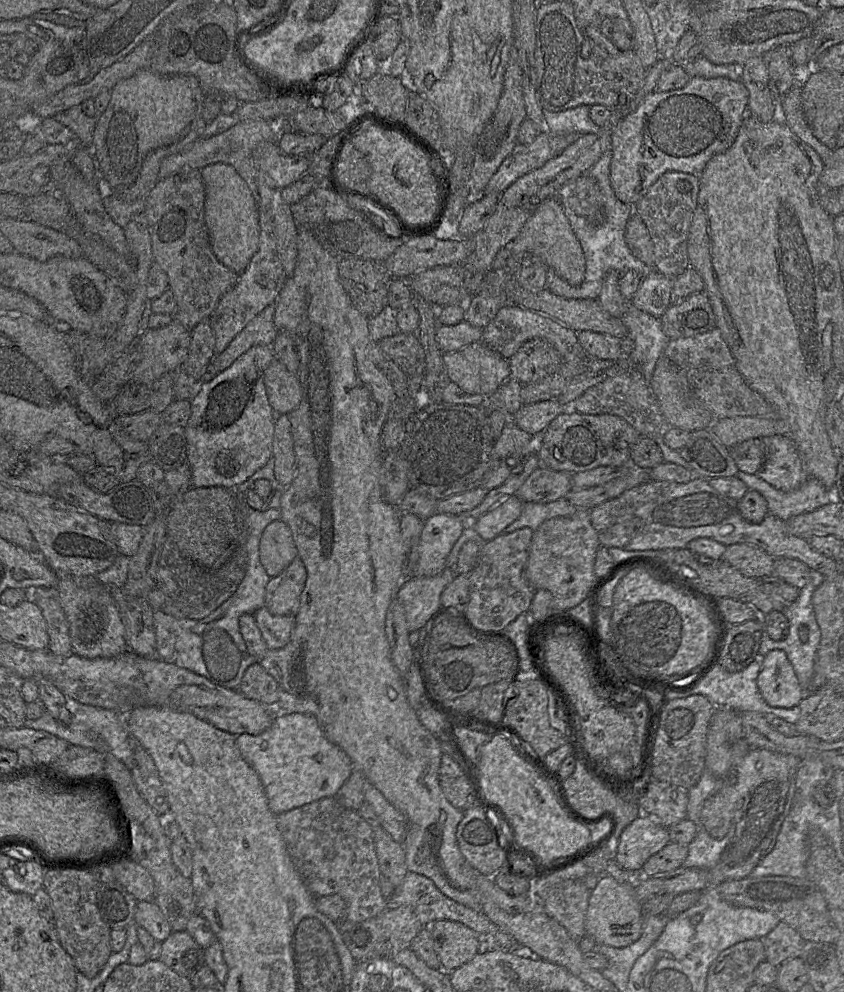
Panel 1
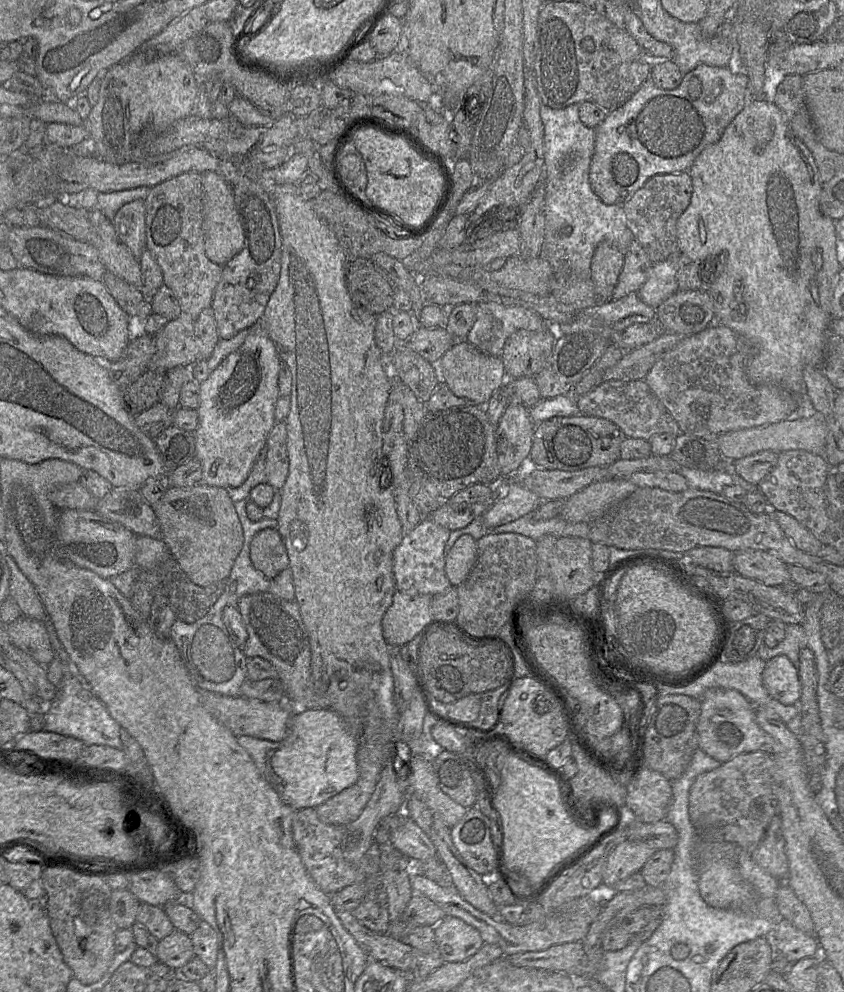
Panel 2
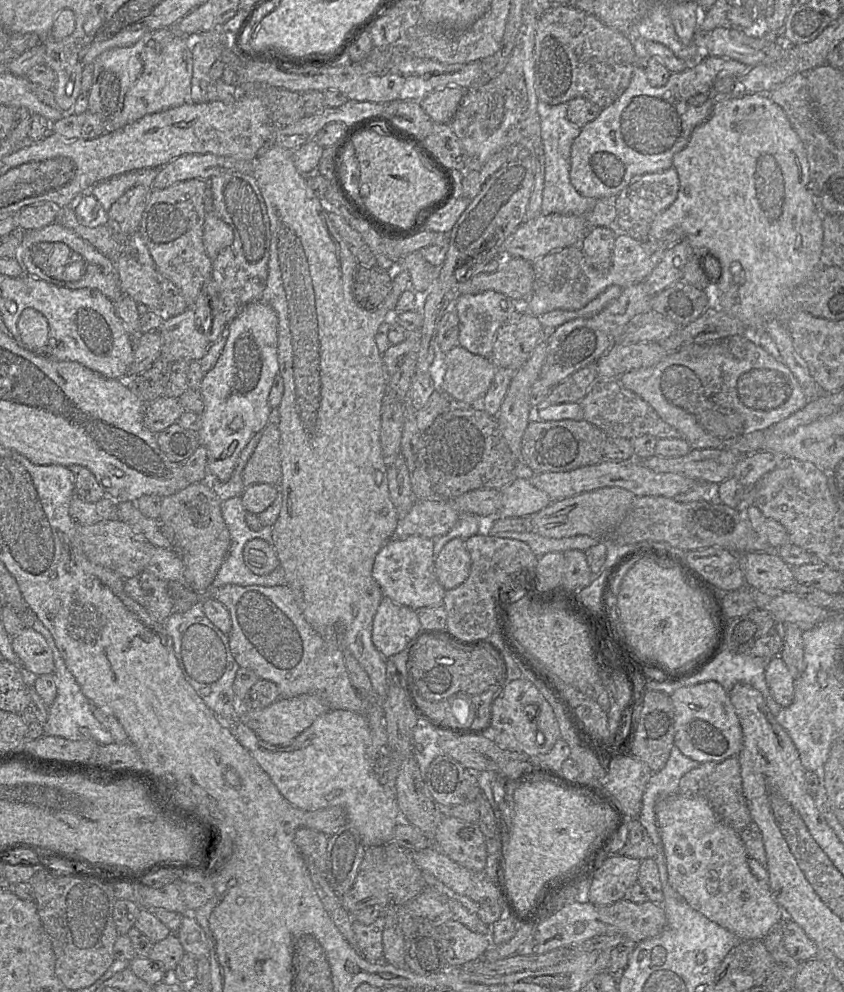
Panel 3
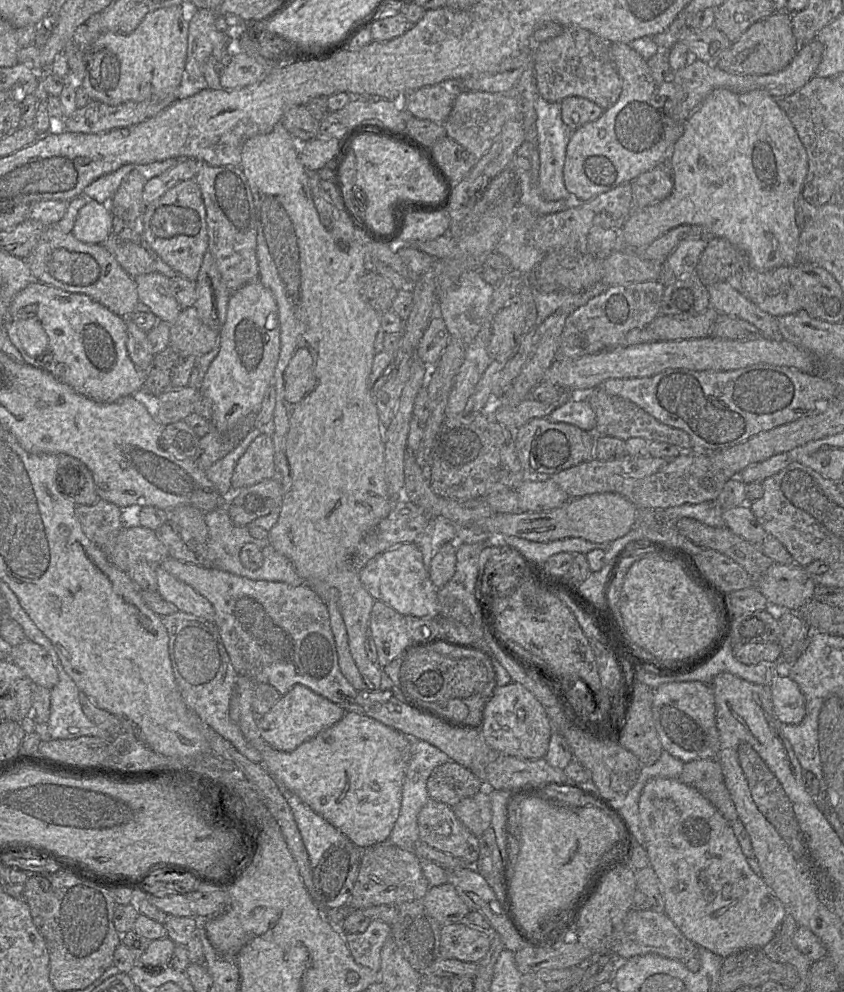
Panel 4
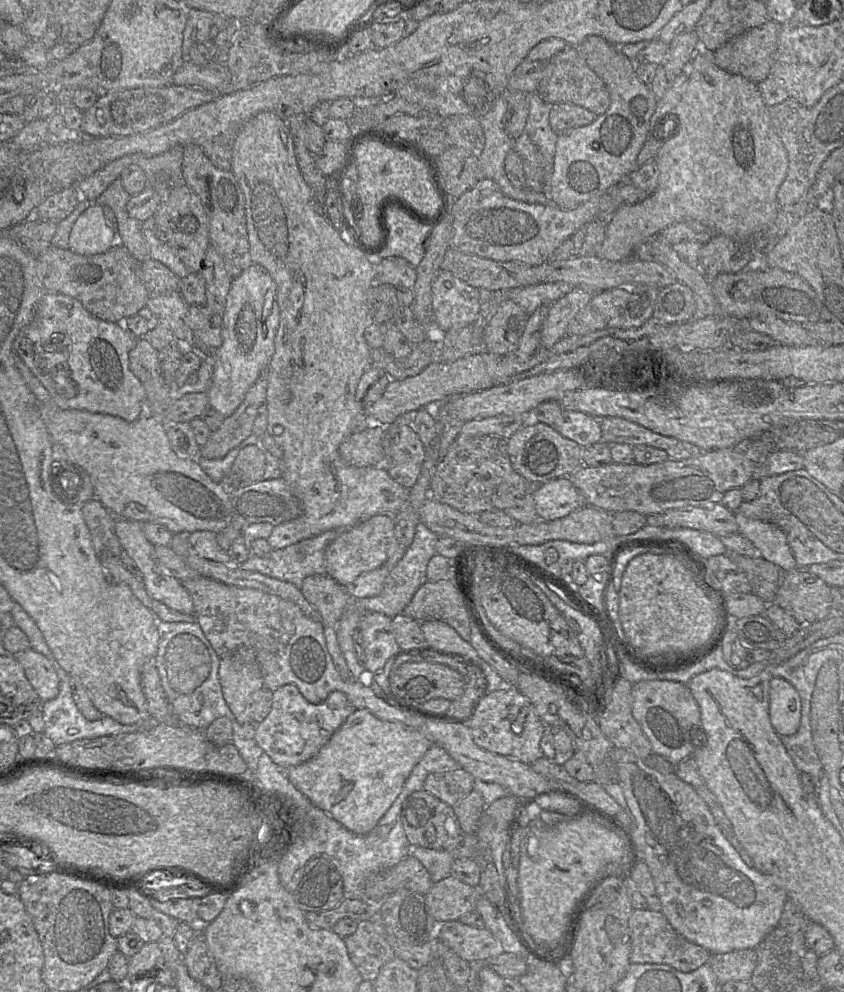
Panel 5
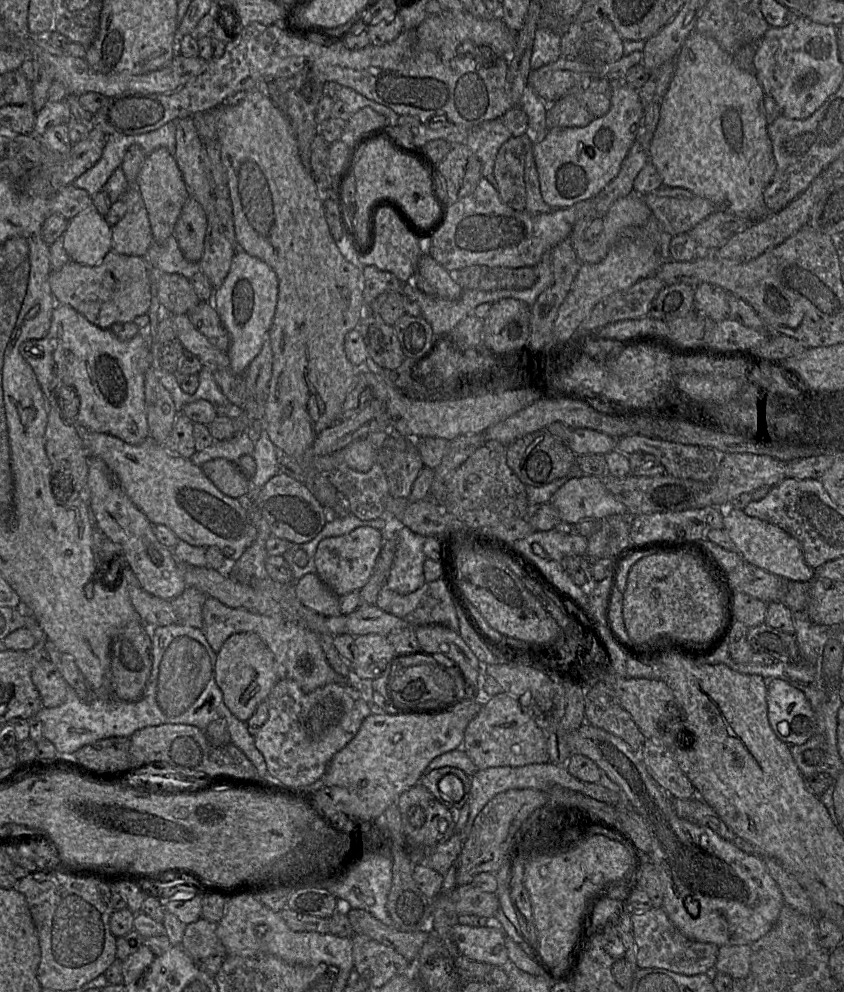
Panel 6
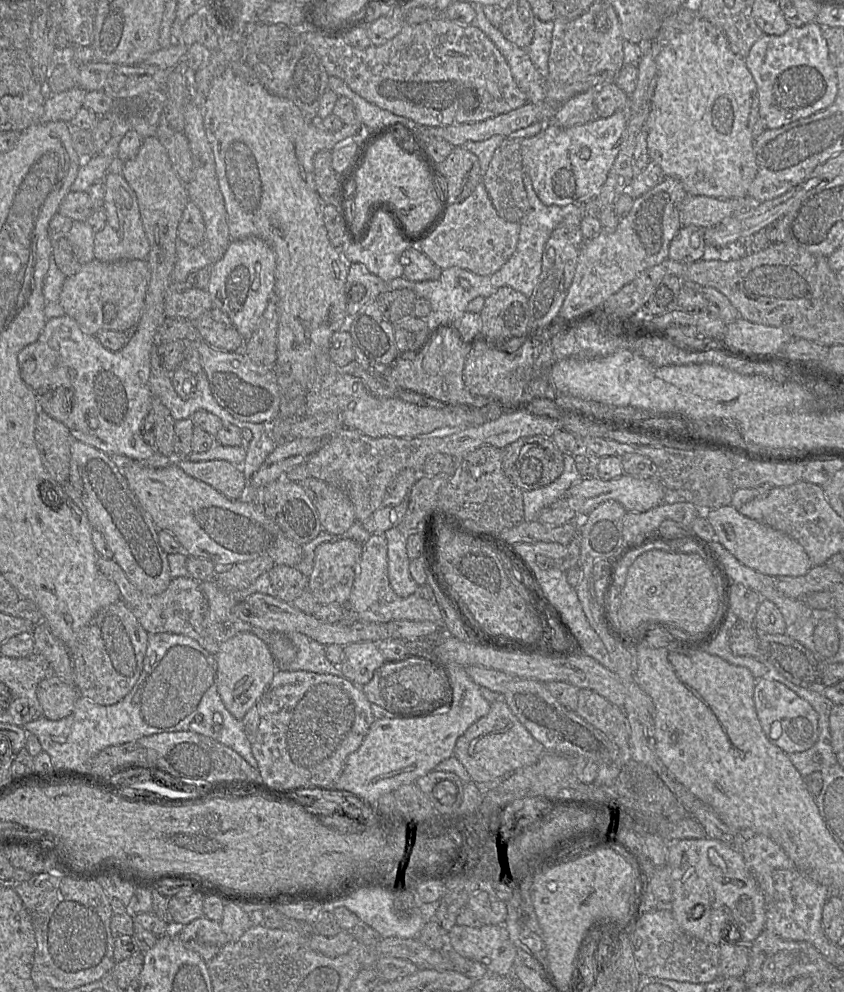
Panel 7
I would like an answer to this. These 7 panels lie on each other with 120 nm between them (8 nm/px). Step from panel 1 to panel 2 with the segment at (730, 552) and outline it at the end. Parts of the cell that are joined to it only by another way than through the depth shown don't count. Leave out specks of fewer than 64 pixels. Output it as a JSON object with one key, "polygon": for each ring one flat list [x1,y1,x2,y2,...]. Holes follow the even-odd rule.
{"polygon":[[763,550,734,552,734,571,768,586,790,581,788,565,775,554]]}

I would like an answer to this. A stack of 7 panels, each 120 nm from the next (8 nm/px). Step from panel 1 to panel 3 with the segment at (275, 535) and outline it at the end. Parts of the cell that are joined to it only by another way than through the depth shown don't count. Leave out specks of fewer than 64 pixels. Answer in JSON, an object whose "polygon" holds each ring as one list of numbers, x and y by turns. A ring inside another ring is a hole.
{"polygon":[[260,538,246,543,243,559,249,570,256,575,270,574,280,566,274,546]]}

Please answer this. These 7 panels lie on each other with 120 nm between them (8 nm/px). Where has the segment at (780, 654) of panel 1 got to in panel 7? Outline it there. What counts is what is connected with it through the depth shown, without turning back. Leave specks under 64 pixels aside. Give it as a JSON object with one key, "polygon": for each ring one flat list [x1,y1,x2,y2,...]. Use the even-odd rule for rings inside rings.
{"polygon":[[757,679,754,688,756,712,767,739,784,753,810,749,818,740,818,714,814,708,784,684,768,679]]}

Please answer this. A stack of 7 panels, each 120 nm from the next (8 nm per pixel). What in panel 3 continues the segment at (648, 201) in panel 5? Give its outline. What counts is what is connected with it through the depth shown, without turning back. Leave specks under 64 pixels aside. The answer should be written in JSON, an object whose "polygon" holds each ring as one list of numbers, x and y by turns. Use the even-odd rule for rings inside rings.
{"polygon":[[765,94,719,99,710,117,693,130,685,148,674,155,672,164,679,178,678,195,675,201,651,223,650,238,662,239,672,229,681,229,684,233,684,241,688,242,694,251,701,248,713,251,719,257,722,267,721,273,717,274,717,284,712,285,718,289,719,309,741,321,746,327,745,333,750,337,754,337,755,332,766,333,767,318,777,318,786,325,795,313,795,310,786,309,786,296,793,288,812,278,822,267,823,212,819,205,819,197,808,188,810,168,805,147,783,108]]}

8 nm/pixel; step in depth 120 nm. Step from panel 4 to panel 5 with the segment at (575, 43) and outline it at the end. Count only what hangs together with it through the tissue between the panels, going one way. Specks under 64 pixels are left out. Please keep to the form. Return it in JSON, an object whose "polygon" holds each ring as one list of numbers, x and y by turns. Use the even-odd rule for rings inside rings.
{"polygon":[[567,45,547,60,537,93,549,104,571,103,582,106,597,116,605,113,610,106,610,94,605,82,586,64,572,45]]}

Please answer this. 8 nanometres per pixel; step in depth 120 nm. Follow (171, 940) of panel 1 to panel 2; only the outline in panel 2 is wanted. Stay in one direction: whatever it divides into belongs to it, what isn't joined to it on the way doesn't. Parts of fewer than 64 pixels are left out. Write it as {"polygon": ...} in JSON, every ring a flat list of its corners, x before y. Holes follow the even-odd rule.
{"polygon":[[175,930,162,940,159,940,156,958,166,966,177,970,195,957,190,936]]}

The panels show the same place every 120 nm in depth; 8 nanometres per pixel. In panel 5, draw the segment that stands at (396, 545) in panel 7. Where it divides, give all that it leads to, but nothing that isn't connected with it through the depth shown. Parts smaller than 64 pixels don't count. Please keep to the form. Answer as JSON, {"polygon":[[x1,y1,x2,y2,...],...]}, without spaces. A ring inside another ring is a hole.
{"polygon":[[419,523,416,526,415,535,412,543,407,548,403,557,389,571,381,592,373,597,368,598,351,598,347,604,347,609,358,609,362,612,378,612,390,618,403,613,405,607,410,603,416,591,426,583,426,569,429,560,435,555,435,545,438,536,430,531,425,525]]}

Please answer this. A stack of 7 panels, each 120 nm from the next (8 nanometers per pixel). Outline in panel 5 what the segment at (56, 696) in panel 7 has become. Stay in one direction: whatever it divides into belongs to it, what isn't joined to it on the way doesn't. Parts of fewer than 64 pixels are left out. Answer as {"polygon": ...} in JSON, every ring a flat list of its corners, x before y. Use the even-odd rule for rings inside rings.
{"polygon":[[32,648,13,655,23,667,25,675,39,698,54,699,60,691,60,680,51,662]]}

